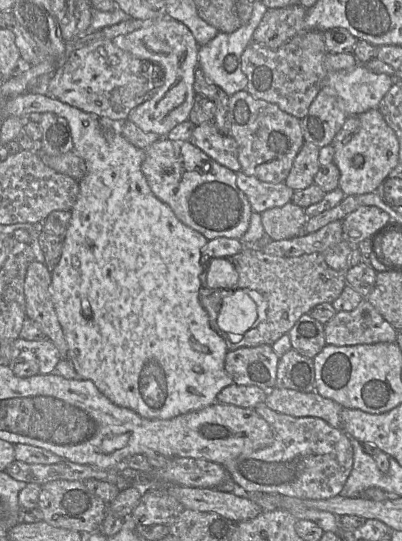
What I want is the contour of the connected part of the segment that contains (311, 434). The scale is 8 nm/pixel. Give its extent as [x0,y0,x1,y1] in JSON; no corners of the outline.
[225,403,353,500]

